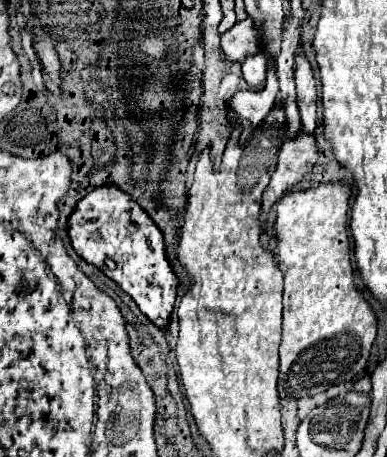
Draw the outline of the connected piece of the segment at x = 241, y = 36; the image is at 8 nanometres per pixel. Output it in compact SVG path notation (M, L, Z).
M245 18L243 22L237 22L229 32L221 34L221 48L225 52L225 58L229 62L241 62L247 54L259 54L259 38L255 38L255 28L251 18Z

